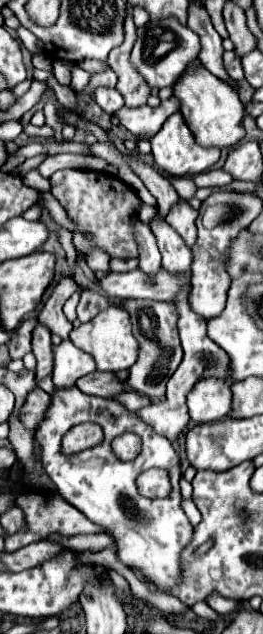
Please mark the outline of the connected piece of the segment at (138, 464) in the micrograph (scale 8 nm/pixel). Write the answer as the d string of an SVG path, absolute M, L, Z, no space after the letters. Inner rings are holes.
M56 387L46 411L46 419L38 423L34 431L34 445L40 451L40 463L54 483L56 491L78 511L82 511L90 521L106 527L108 533L114 535L118 557L124 561L124 565L140 571L148 587L154 591L164 591L180 583L180 551L190 541L192 525L180 507L180 459L168 439L162 439L162 435L154 435L154 431L150 431L150 427L146 427L146 423L142 423L138 415L128 411L116 399L90 397L78 391L78 387ZM84 421L98 423L104 431L104 439L96 447L84 449L74 455L64 455L60 449L62 435ZM124 431L134 431L142 437L142 453L134 461L120 461L110 449L110 441ZM150 467L168 471L172 483L172 491L168 497L146 499L138 493L134 483L136 475Z

